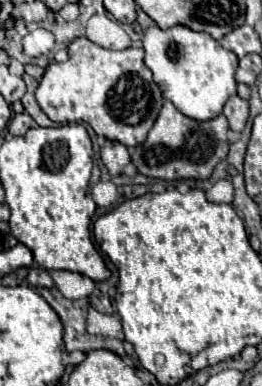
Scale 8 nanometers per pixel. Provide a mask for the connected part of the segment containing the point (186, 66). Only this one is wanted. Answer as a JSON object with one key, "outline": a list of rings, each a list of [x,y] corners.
{"outline":[[[153,25],[145,31],[143,51],[145,65],[151,69],[163,97],[169,99],[183,115],[195,121],[209,121],[221,115],[227,99],[237,93],[237,55],[223,49],[207,33],[195,33],[183,25],[175,25],[163,31]]]}

